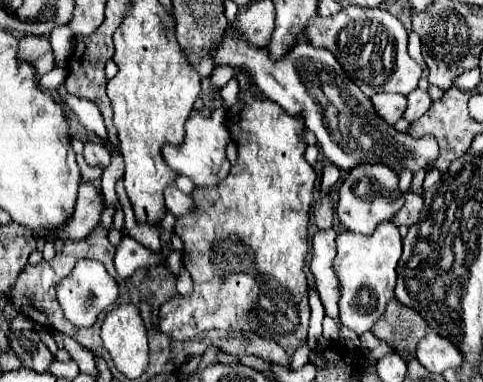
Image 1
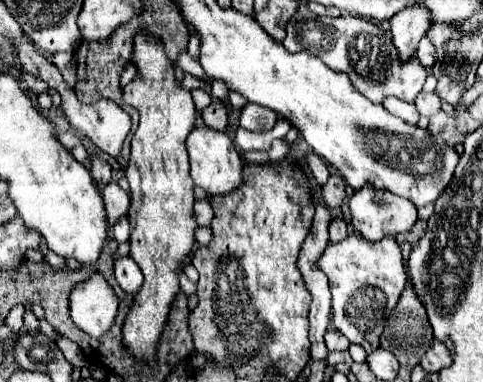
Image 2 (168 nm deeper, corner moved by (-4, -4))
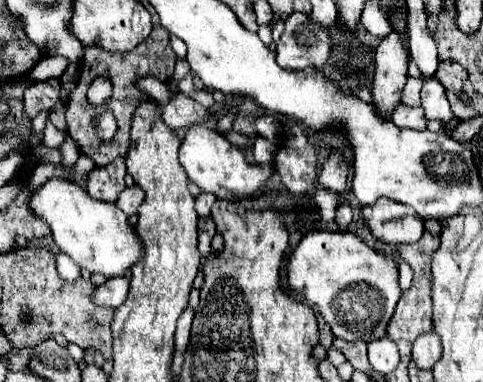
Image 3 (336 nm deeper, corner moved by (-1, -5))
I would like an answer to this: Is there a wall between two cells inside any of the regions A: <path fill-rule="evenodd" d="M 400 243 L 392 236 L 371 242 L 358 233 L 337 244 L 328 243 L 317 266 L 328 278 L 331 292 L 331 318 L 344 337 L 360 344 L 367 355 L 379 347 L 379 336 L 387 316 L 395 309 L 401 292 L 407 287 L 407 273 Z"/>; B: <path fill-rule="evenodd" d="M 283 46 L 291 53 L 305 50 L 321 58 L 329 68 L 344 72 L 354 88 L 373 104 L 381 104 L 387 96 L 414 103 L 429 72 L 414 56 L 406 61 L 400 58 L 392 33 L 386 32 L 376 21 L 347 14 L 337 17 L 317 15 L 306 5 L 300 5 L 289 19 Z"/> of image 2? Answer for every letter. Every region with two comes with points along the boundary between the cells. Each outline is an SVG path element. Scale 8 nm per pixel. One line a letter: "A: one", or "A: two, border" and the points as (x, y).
A: one
B: one

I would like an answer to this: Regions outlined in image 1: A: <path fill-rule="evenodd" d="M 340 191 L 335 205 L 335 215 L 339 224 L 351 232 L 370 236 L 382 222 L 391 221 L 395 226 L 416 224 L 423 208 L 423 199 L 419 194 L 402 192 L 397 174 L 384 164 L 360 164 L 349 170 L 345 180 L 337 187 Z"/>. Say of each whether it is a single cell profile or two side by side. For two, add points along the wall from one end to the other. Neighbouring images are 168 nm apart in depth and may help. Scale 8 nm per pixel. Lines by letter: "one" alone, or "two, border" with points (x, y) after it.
A: two, border (405, 193), (403, 203), (391, 220)

